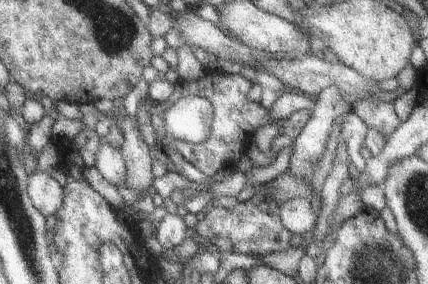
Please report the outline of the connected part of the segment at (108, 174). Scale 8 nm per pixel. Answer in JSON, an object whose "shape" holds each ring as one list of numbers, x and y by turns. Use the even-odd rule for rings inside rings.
{"shape":[[104,138,99,139,99,146,96,146,94,166,101,177,112,186,123,186,123,174,125,174,125,164,123,158,116,148,107,144]]}

